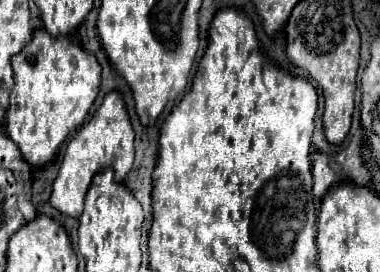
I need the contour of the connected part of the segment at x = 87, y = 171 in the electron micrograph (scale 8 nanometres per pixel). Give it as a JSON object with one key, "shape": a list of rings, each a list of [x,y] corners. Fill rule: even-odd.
{"shape":[[[110,92],[110,94],[106,94],[100,108],[94,112],[92,120],[88,124],[84,124],[76,132],[76,136],[70,140],[66,154],[64,154],[64,162],[58,172],[58,178],[54,180],[54,186],[52,186],[50,204],[64,216],[80,218],[80,214],[84,210],[84,196],[88,192],[88,186],[90,186],[94,174],[100,168],[110,166],[114,170],[116,182],[122,182],[126,178],[126,174],[130,172],[132,162],[134,162],[134,130],[132,130],[130,118],[126,114],[122,96],[118,92]]]}

